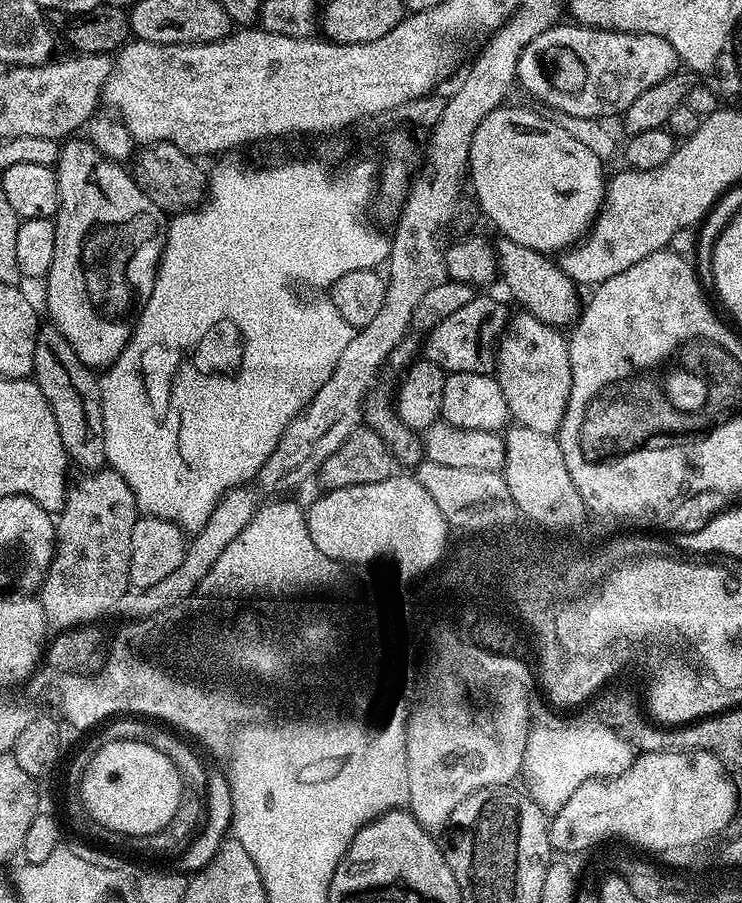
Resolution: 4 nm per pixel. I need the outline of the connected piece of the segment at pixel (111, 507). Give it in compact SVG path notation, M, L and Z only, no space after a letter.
M92 470L84 476L80 481L69 483L68 493L64 496L64 509L55 517L56 526L56 551L52 553L52 565L48 567L48 574L45 582L38 589L38 599L42 610L44 611L44 619L49 625L52 624L56 630L74 629L80 625L91 625L96 622L99 616L104 616L116 603L123 601L130 592L130 536L134 534L134 526L138 519L138 509L136 507L136 499L130 490L130 486L126 486L126 482L117 472L111 470Z

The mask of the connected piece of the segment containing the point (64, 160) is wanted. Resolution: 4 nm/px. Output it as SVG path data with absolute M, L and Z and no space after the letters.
M68 138L63 141L60 149L60 157L56 159L54 171L56 174L56 185L60 195L60 206L56 209L54 223L56 233L54 234L54 262L50 262L50 270L46 277L48 283L48 316L51 327L56 328L70 342L74 354L82 363L87 364L93 370L107 369L108 365L116 361L122 354L122 350L128 345L128 339L132 337L134 317L139 313L143 304L150 298L154 290L156 272L160 269L160 255L164 252L164 233L166 231L166 216L158 206L154 204L143 193L127 167L105 158L100 151L87 138Z

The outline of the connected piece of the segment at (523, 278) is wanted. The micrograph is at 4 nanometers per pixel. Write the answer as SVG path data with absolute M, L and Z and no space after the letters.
M497 239L494 251L498 257L498 276L508 287L508 292L520 303L523 311L538 318L543 324L553 326L571 325L582 311L582 300L576 297L577 285L568 277L555 261L543 252L535 252L513 240Z

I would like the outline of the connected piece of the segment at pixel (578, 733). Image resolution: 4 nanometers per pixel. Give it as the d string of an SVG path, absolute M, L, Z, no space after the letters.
M580 724L577 728L536 726L528 734L522 780L528 783L526 792L531 800L545 813L556 814L579 793L585 780L622 776L633 759L633 745L604 724Z

